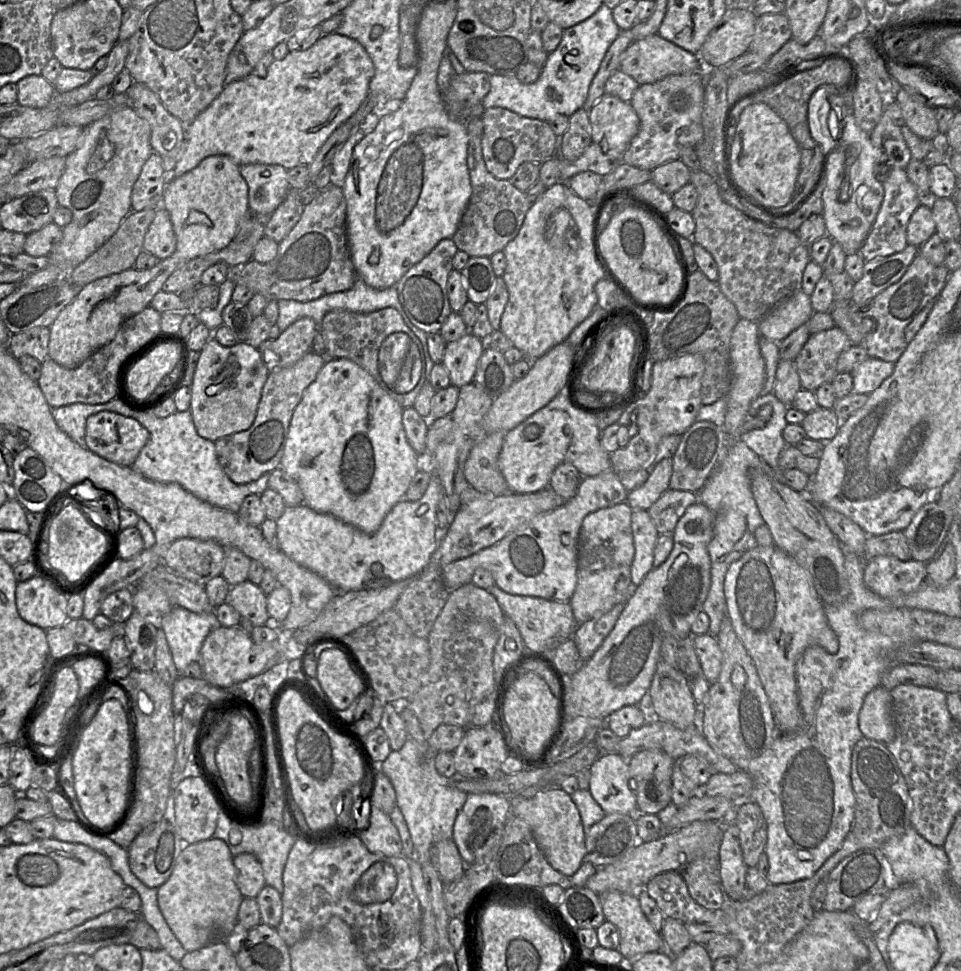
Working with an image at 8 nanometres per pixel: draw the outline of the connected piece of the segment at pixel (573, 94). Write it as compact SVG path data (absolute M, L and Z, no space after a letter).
M604 3L588 19L564 29L558 47L548 54L545 65L537 81L526 84L515 74L490 76L491 88L481 103L466 109L466 122L469 118L482 116L491 107L507 108L521 116L551 122L556 116L571 116L582 108L588 97L592 80L613 41L621 29L613 19L613 10Z

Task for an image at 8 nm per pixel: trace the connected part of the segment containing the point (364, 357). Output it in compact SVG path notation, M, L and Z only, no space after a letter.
M393 307L383 308L371 313L333 310L328 312L322 321L321 333L325 340L325 353L321 356L324 362L335 358L351 360L380 382L379 349L386 337L395 332L404 332L413 341L416 338L409 330L401 313Z

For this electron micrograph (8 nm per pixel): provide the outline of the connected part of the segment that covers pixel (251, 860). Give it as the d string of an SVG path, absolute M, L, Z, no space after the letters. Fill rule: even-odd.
M241 853L233 858L237 871L237 886L244 898L256 898L266 885L259 860L250 853Z

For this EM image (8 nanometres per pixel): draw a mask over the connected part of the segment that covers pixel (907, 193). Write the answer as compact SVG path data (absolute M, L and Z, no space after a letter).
M893 168L887 175L880 175L880 182L884 187L884 198L871 230L859 250L865 261L904 250L908 245L907 226L909 220L918 206L922 204L922 199L908 179L905 169Z

